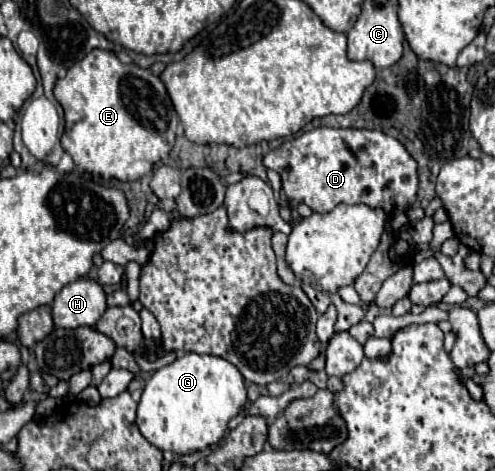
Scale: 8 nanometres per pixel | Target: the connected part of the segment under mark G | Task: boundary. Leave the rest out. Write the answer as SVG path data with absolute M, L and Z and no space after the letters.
M188 352L146 380L138 402L136 424L142 436L162 452L192 454L216 444L224 436L228 420L236 416L244 404L246 384L236 366L218 356Z

